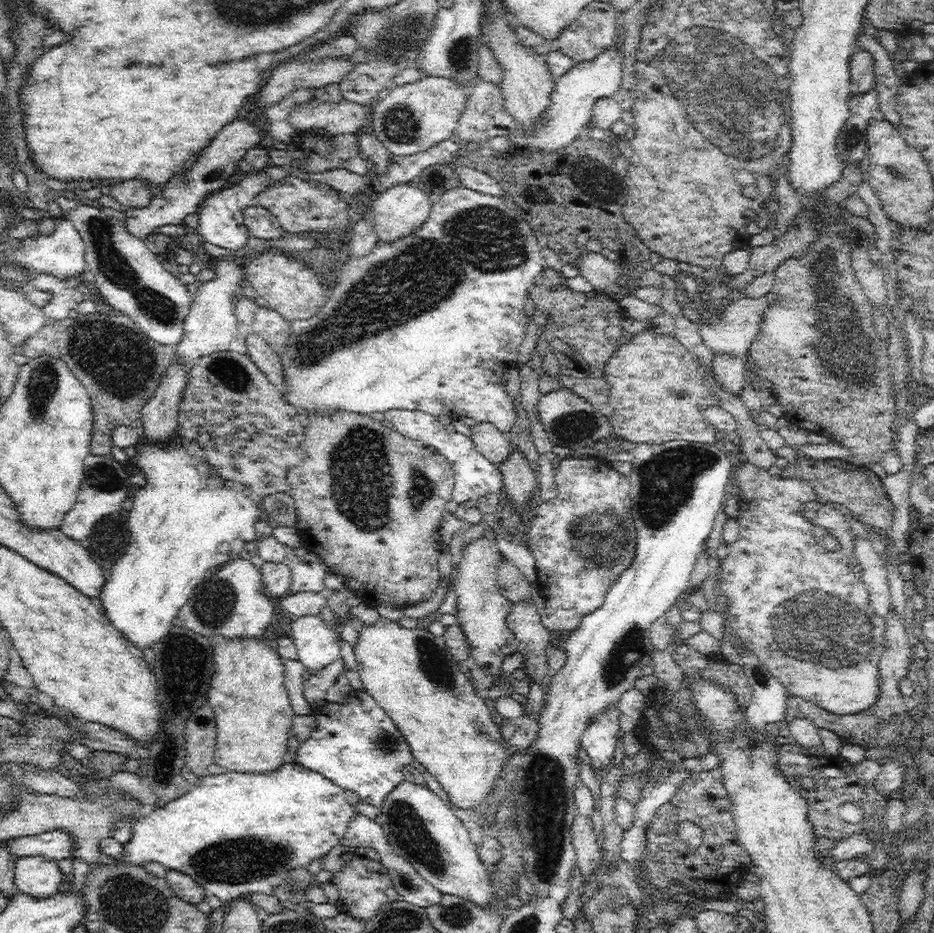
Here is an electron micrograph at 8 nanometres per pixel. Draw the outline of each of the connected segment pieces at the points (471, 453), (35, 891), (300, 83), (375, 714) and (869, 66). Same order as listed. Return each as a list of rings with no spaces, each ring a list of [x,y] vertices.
[[[392,409],[386,411],[384,416],[386,420],[392,422],[392,428],[396,429],[400,434],[411,439],[419,440],[424,443],[424,445],[433,447],[439,454],[442,454],[442,456],[450,461],[453,471],[455,472],[455,476],[452,479],[455,481],[455,485],[452,487],[454,490],[454,493],[452,494],[454,501],[459,502],[462,505],[467,500],[478,501],[478,499],[484,495],[495,494],[499,496],[504,492],[503,475],[501,474],[501,471],[490,460],[487,460],[478,449],[476,449],[473,437],[468,437],[444,424],[441,424],[436,420],[435,416],[422,411]]]
[[[25,856],[15,861],[14,880],[18,892],[36,899],[52,896],[65,878],[56,861]]]
[[[351,57],[346,59],[318,58],[318,60],[321,61],[310,62],[300,60],[292,63],[279,64],[272,71],[266,85],[260,90],[261,109],[264,110],[271,105],[280,103],[293,90],[298,90],[299,88],[318,89],[327,84],[339,84],[339,82],[356,66],[356,64],[352,65],[352,63],[350,63],[350,58]]]
[[[352,689],[349,692],[347,703],[327,702],[322,707],[315,707],[312,714],[314,714],[314,719],[316,720],[316,728],[308,740],[301,742],[295,758],[289,758],[288,760],[303,764],[314,772],[319,772],[322,776],[328,777],[336,786],[344,790],[352,790],[364,802],[380,807],[382,802],[384,802],[384,798],[402,780],[405,780],[402,770],[406,766],[410,766],[412,760],[415,759],[408,746],[408,741],[406,741],[402,732],[396,727],[394,721],[365,689]]]
[[[858,48],[848,62],[851,94],[864,94],[875,88],[874,57],[870,51]]]

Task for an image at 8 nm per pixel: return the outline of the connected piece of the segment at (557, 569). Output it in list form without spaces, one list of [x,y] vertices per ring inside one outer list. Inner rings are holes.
[[[571,455],[565,459],[559,459],[556,468],[556,485],[558,486],[558,496],[556,496],[556,498],[551,498],[546,503],[536,502],[534,506],[536,514],[530,522],[527,522],[529,530],[524,539],[526,539],[526,544],[531,550],[532,556],[535,558],[536,568],[538,570],[536,586],[539,588],[541,596],[545,600],[545,607],[539,609],[542,624],[544,624],[548,630],[562,629],[572,632],[572,630],[576,630],[576,628],[580,626],[580,620],[582,620],[584,616],[590,614],[590,612],[594,612],[601,606],[608,590],[616,583],[620,574],[632,564],[638,537],[636,537],[636,528],[634,527],[634,520],[632,519],[631,514],[632,499],[630,499],[631,487],[629,476],[622,476],[622,474],[616,472],[616,470],[612,468],[611,463],[607,463],[598,457],[595,458],[595,456],[591,455],[589,457],[580,455],[576,455],[575,457],[574,455]]]

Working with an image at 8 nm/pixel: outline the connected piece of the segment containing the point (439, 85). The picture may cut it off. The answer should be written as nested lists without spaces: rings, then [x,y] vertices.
[[[423,76],[416,82],[395,85],[388,95],[373,106],[372,132],[390,154],[413,155],[450,138],[458,126],[458,119],[466,109],[470,86],[438,76]]]

